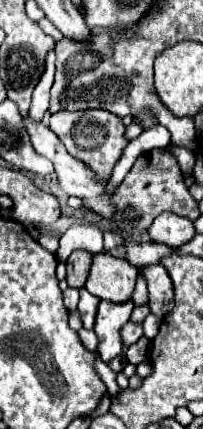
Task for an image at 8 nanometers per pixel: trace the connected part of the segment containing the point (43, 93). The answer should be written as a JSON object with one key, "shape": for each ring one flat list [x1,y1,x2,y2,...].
{"shape":[[55,47,49,49,47,53,47,61,45,61,45,71,41,75,41,81,37,83,35,91,33,91,33,103,29,109,29,115,33,117,33,121,41,121,45,111,49,109,49,89,53,85,53,75,55,75]]}

